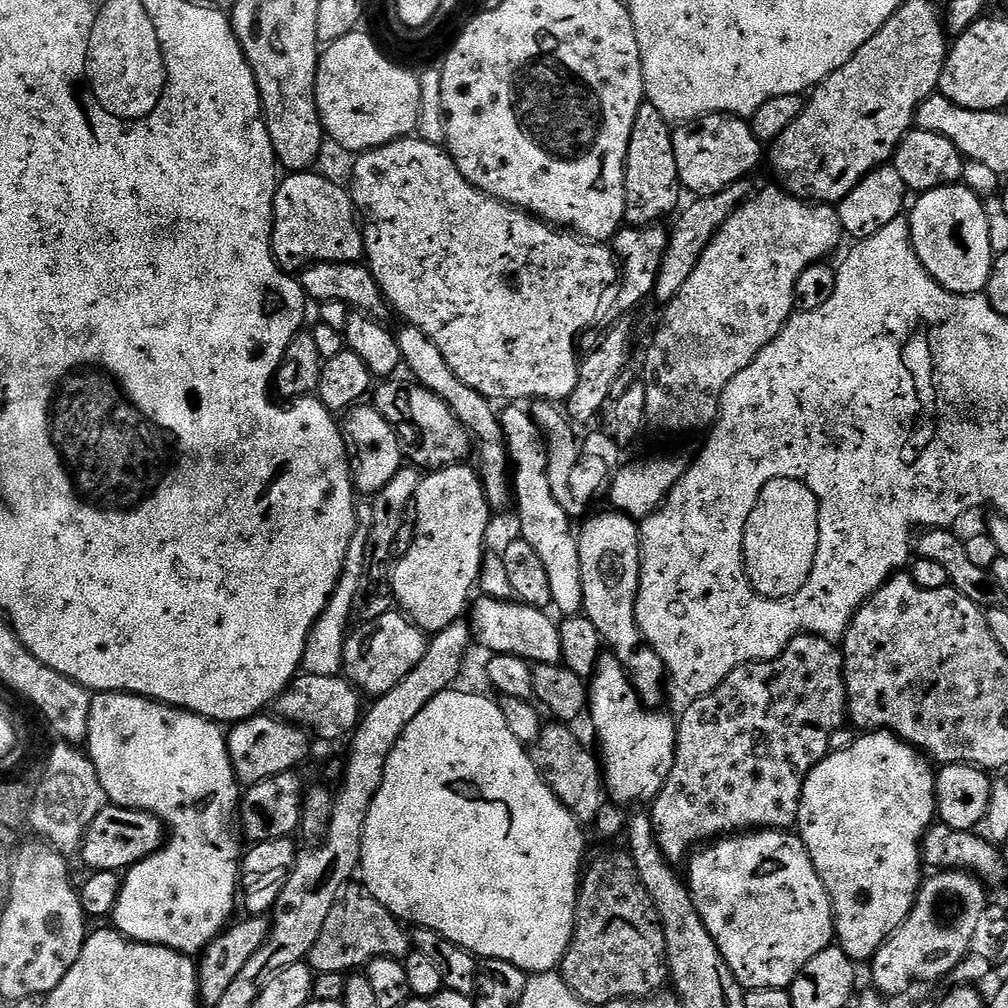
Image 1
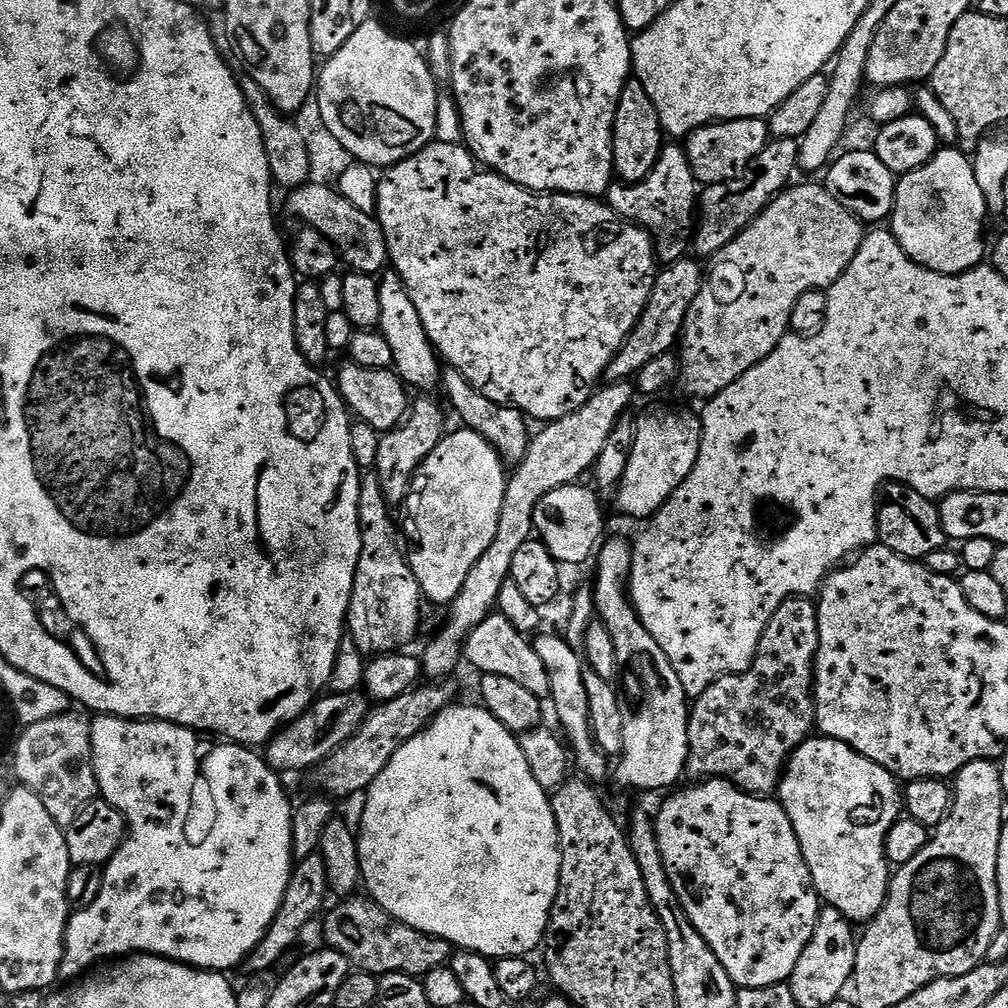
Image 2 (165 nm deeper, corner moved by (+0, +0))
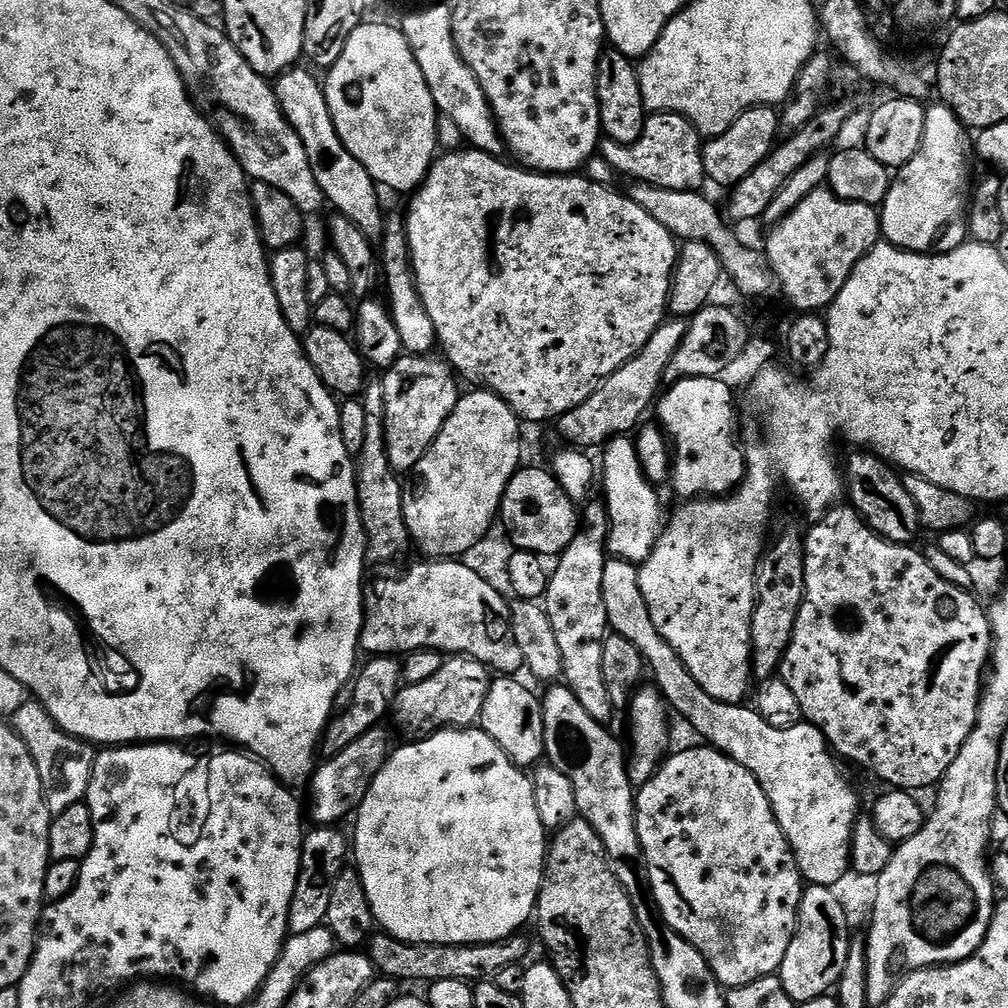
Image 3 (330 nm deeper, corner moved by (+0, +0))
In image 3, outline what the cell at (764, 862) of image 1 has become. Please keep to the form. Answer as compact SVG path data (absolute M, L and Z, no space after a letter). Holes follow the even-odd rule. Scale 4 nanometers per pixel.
M700 746L704 748L688 748L685 752L673 751L671 755L659 765L656 773L650 778L648 782L638 788L636 792L636 829L638 830L638 838L640 839L640 851L648 867L650 874L650 886L654 890L654 898L660 907L660 915L664 917L664 921L671 926L675 932L682 938L686 938L693 946L708 959L708 966L712 970L713 977L717 984L723 986L725 989L737 988L738 986L746 986L750 982L754 982L758 978L766 978L767 976L775 976L779 973L782 966L782 958L786 958L786 950L790 950L790 942L796 933L796 919L800 917L800 899L804 896L804 889L806 881L800 874L800 868L796 865L796 856L792 852L792 847L788 845L788 840L784 837L784 832L778 826L774 810L770 806L770 802L766 798L766 794L762 790L760 783L754 778L754 774L750 774L750 770L746 770L746 766L742 766L738 762L734 762L724 752L718 751L711 746Z

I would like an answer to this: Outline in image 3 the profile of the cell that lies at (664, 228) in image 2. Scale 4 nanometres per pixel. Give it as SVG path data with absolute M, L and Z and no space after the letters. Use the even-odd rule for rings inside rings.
M653 112L645 119L642 138L633 144L619 144L607 138L601 139L598 149L599 155L610 166L615 173L629 176L627 179L632 182L643 182L653 184L666 190L686 190L694 192L703 189L706 184L704 175L704 144L702 137L691 122L684 116L679 116L676 112Z

